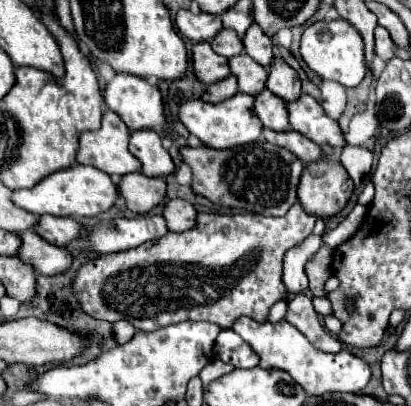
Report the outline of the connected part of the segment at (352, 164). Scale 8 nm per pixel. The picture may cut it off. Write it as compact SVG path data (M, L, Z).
M345 144L345 146L343 146L343 152L341 152L341 164L343 164L345 170L349 172L351 180L355 182L355 186L359 186L361 180L363 180L363 174L371 170L373 152L367 150L365 146Z

